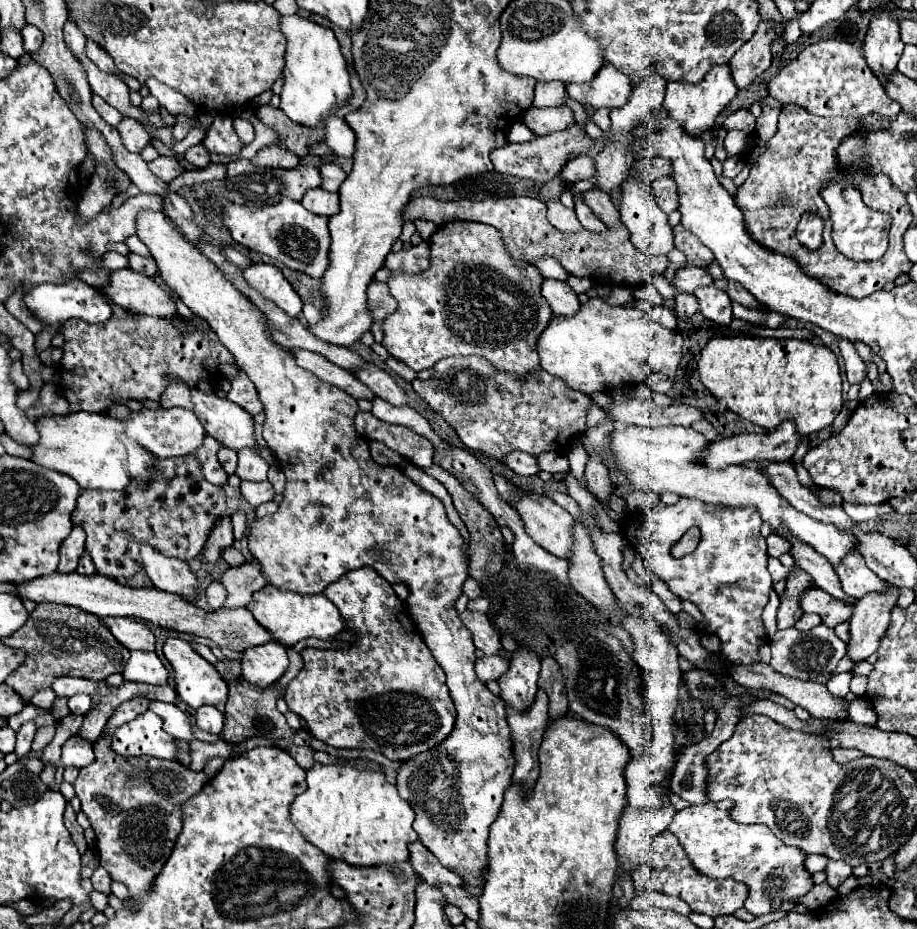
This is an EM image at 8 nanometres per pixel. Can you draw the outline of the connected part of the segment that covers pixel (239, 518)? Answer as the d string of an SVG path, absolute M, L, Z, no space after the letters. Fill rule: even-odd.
M236 512L232 516L232 526L234 526L234 540L240 540L244 536L244 530L246 530L246 516L244 516L244 512Z

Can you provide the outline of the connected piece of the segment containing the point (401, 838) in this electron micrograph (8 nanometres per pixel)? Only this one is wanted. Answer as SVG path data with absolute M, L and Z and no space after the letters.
M316 762L306 770L308 790L292 802L290 814L292 824L330 858L346 860L352 866L378 866L378 864L396 864L408 860L408 844L418 840L418 834L412 828L414 810L406 800L398 796L394 784L390 784L382 770L356 768L356 764L320 764Z

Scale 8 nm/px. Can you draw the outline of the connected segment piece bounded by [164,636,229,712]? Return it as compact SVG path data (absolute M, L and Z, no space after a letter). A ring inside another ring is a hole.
M170 636L164 642L164 656L168 658L168 662L174 668L174 682L176 682L176 692L178 696L190 706L190 708L200 708L204 704L212 704L216 706L220 712L225 712L226 698L228 698L228 686L226 682L220 678L218 670L206 662L200 654L196 654L190 646L190 642L186 642L180 636Z

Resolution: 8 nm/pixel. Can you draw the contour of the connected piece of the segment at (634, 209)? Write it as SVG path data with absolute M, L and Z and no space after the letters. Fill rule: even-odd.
M632 166L632 172L626 176L622 182L622 198L620 198L620 218L626 224L630 232L630 242L646 256L660 256L668 254L674 248L674 236L672 236L672 226L668 224L666 214L662 208L658 208L658 202L654 200L654 194L650 192L650 184L644 182L638 176L640 168Z

